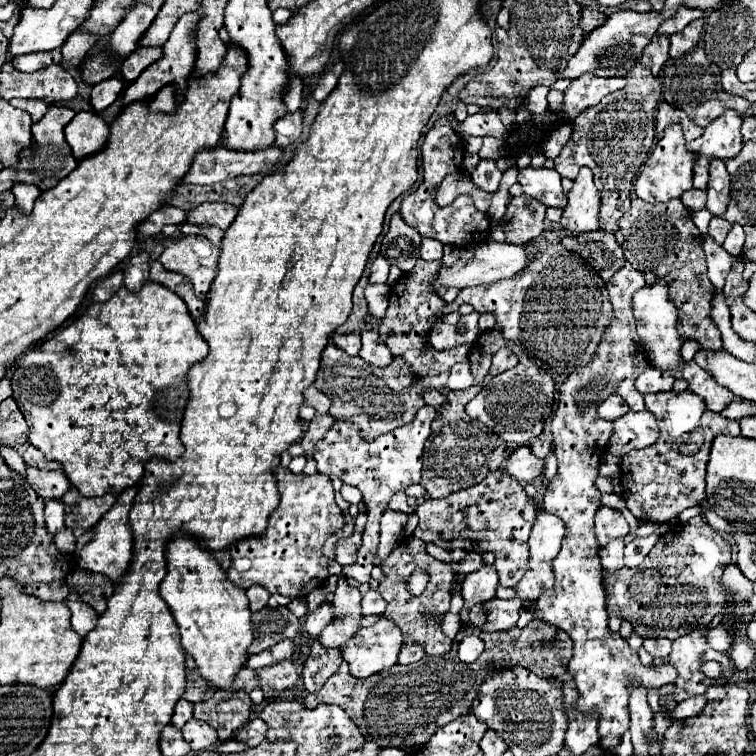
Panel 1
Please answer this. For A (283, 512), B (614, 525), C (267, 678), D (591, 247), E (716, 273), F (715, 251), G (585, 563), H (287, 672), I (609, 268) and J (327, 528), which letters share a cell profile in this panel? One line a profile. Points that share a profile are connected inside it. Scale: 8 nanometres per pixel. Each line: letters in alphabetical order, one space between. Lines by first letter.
A J
B
C H
D I
E F
G

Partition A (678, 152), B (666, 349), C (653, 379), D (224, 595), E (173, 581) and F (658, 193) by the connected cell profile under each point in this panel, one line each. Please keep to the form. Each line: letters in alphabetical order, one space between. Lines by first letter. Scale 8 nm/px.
A F
B
C
D E

